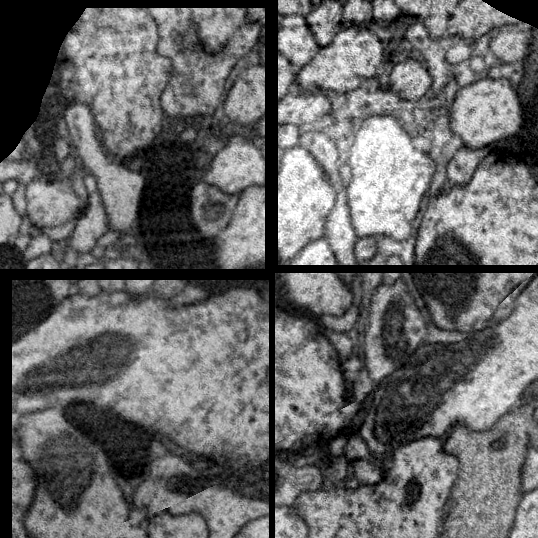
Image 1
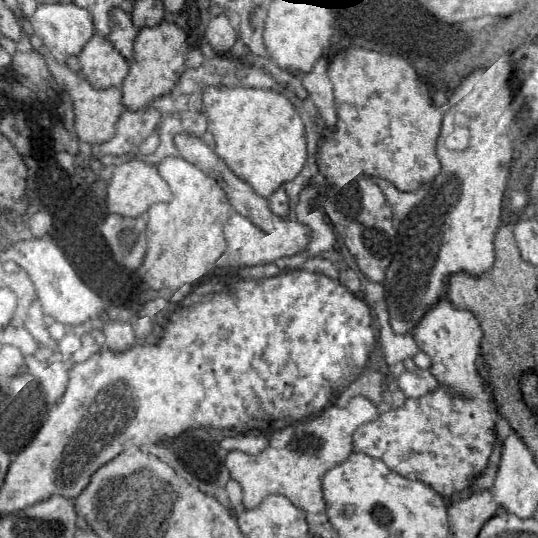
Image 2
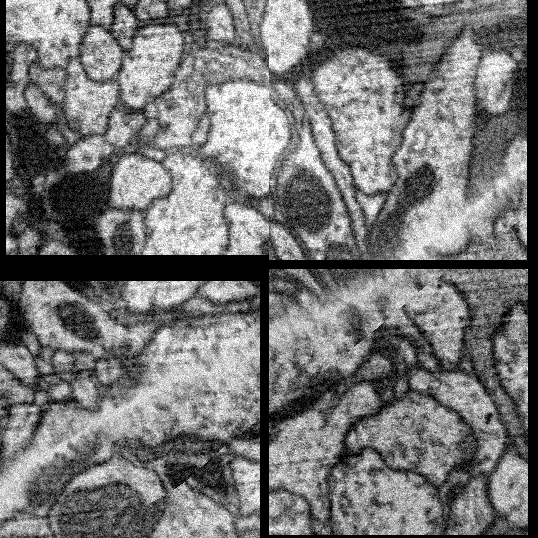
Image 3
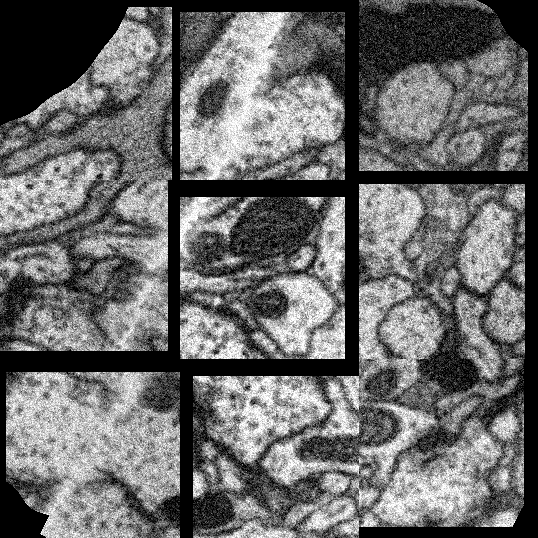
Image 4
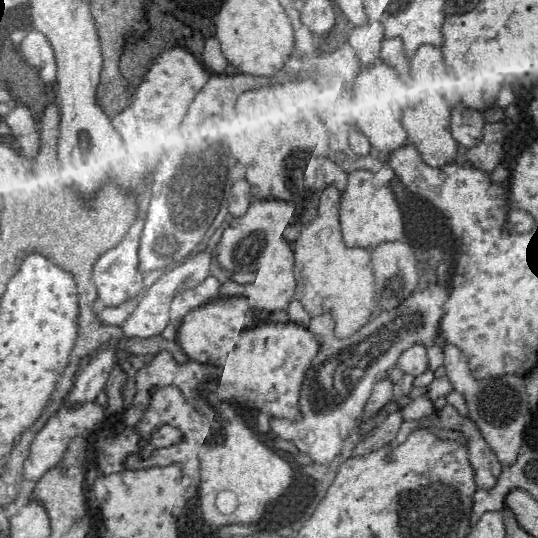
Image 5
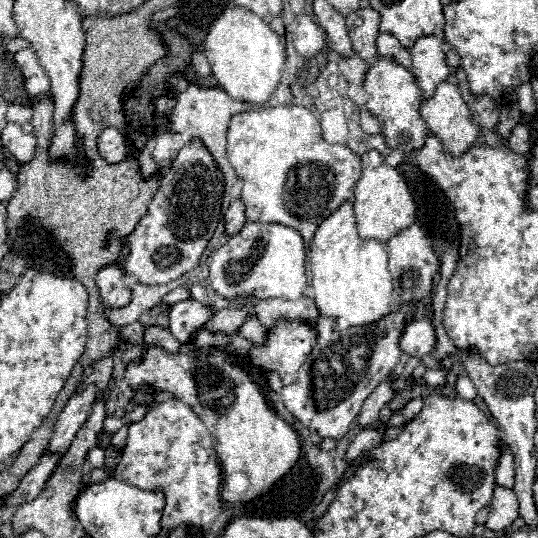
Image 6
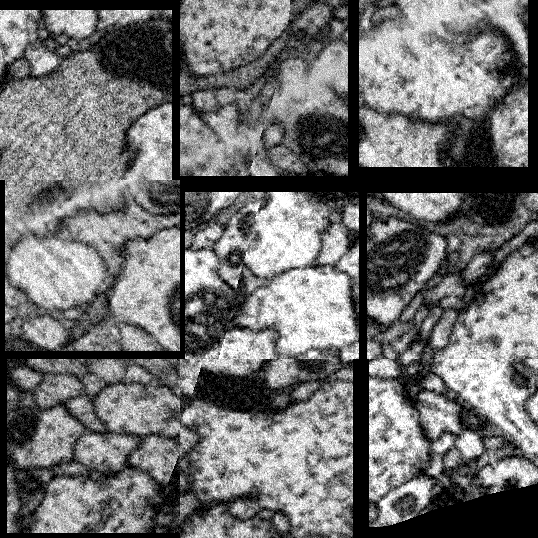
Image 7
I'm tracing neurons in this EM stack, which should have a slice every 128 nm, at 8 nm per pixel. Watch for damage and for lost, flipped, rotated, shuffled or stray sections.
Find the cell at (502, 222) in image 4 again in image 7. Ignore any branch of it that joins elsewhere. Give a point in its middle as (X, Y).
(142, 410)

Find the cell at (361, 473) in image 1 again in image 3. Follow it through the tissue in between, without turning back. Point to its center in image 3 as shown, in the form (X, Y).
(465, 394)

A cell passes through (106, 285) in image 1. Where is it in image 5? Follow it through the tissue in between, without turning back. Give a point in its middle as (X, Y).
(413, 361)

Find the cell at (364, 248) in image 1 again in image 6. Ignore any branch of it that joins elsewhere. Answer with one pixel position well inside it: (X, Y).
(234, 219)

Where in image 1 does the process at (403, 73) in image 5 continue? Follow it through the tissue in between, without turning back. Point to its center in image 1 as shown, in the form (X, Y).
(324, 23)

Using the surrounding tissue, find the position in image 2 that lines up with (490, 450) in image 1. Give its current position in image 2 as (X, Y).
(497, 299)

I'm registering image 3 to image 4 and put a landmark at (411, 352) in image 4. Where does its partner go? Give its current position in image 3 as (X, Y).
(129, 206)

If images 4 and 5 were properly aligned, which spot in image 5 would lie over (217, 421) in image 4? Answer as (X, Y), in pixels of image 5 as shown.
(257, 417)

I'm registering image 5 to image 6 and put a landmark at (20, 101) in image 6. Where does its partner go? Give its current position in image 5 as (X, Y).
(34, 84)

